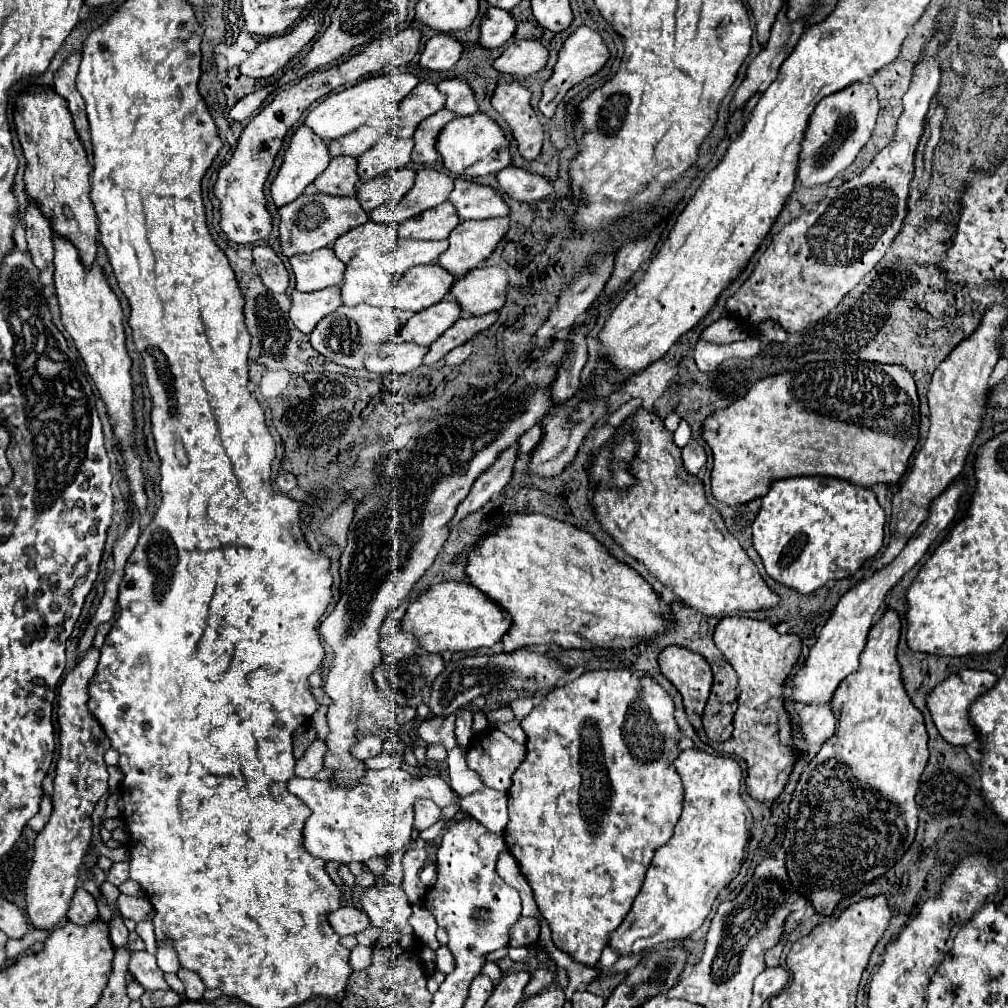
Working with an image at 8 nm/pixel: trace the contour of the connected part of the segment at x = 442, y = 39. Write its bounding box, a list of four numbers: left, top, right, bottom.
[419,34,463,70]

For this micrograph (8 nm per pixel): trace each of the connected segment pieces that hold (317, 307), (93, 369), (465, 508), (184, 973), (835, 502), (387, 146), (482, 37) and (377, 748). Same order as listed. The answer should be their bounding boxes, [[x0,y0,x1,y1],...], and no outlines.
[[289,286,341,334],[55,236,147,622],[449,444,517,528],[177,968,205,1000],[753,476,885,594],[357,134,413,180],[479,6,515,48],[351,736,383,760]]

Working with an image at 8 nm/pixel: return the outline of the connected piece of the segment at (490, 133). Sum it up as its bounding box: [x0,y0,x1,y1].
[435,112,511,178]

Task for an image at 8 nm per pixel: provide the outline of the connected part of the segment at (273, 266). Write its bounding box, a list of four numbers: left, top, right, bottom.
[253,246,289,292]

